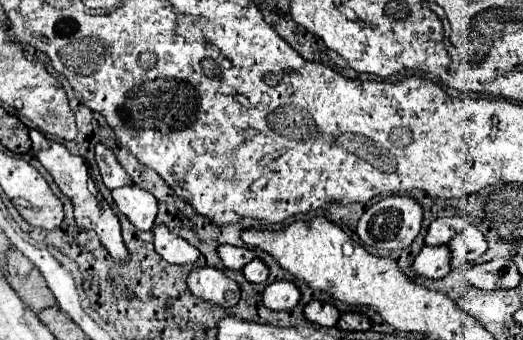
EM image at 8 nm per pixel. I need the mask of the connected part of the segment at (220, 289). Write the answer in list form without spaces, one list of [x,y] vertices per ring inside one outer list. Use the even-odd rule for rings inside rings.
[[[194,266],[188,276],[188,288],[194,296],[226,308],[234,306],[240,300],[238,284],[222,270],[212,266]]]

